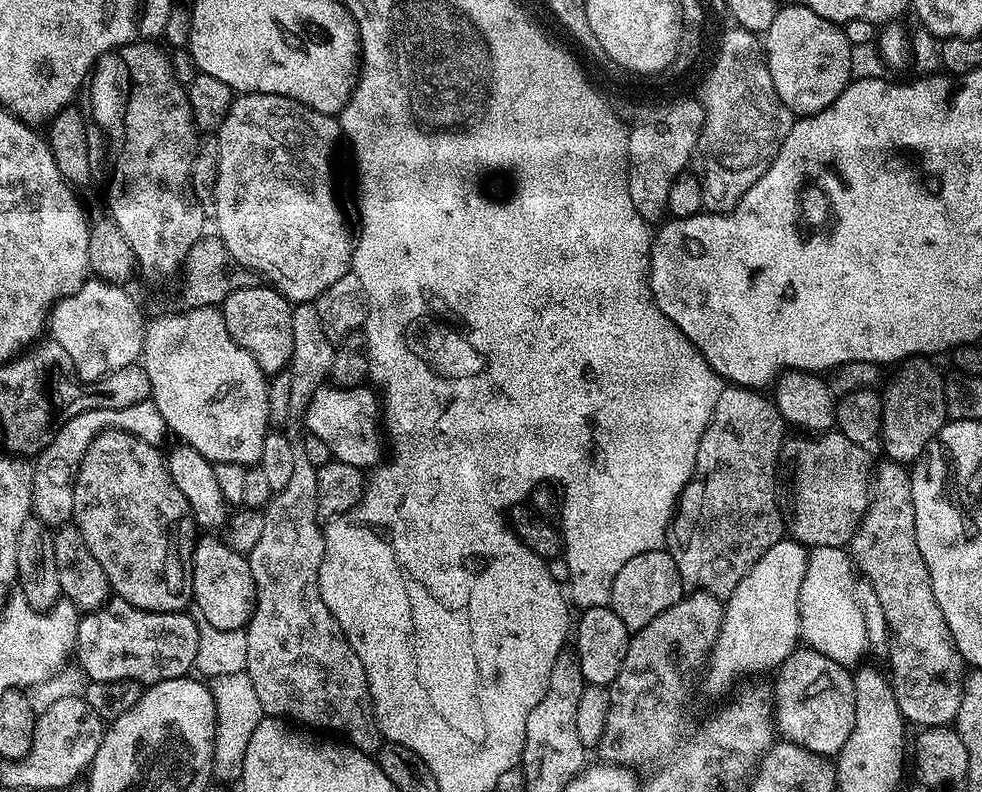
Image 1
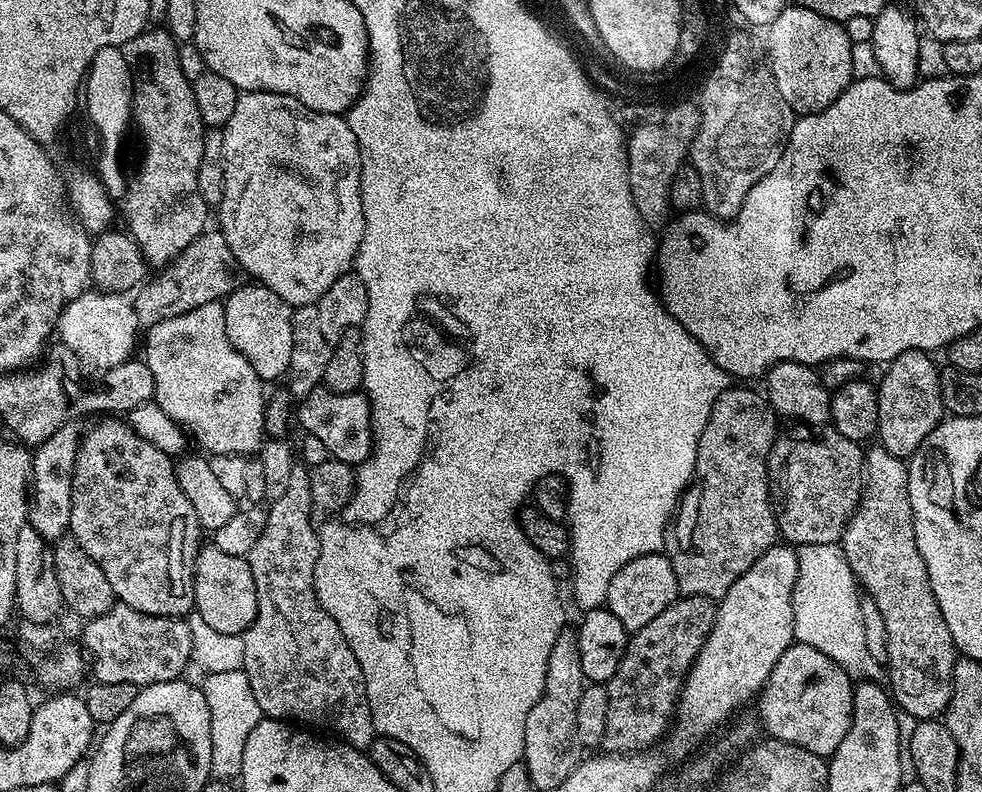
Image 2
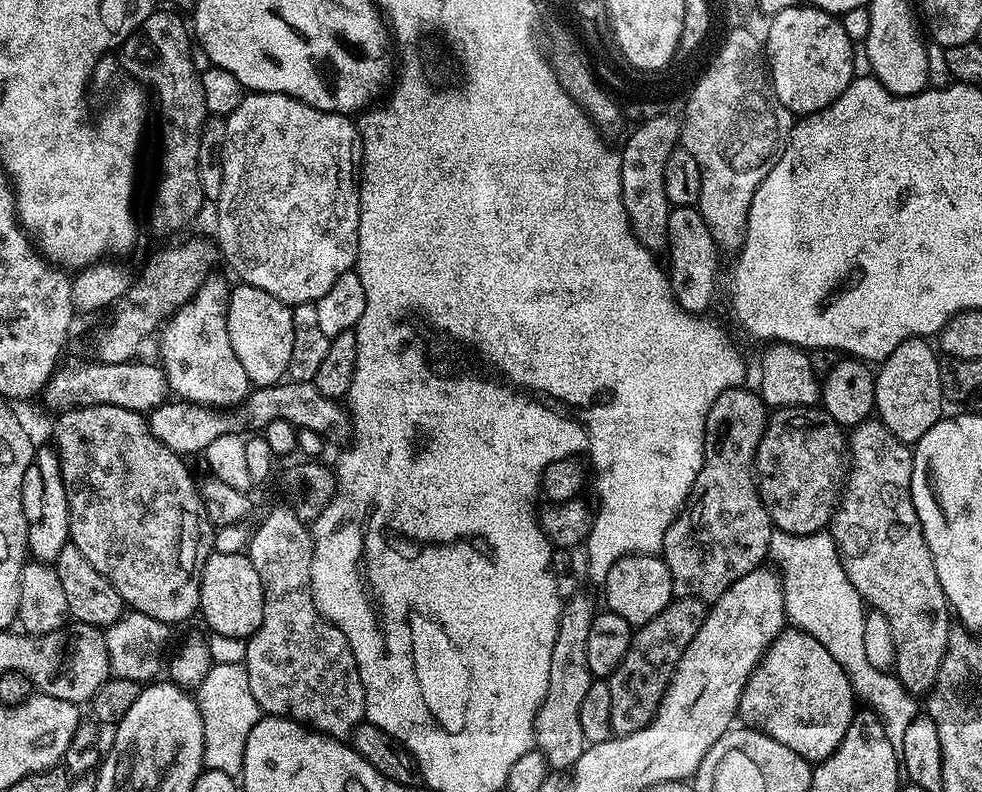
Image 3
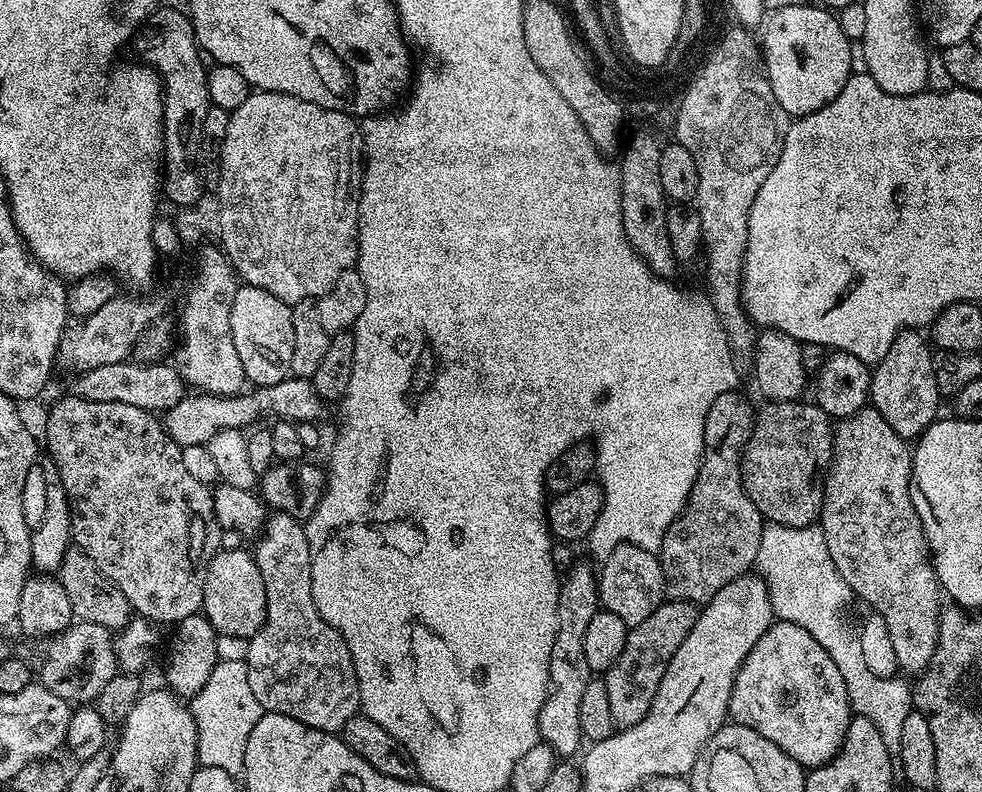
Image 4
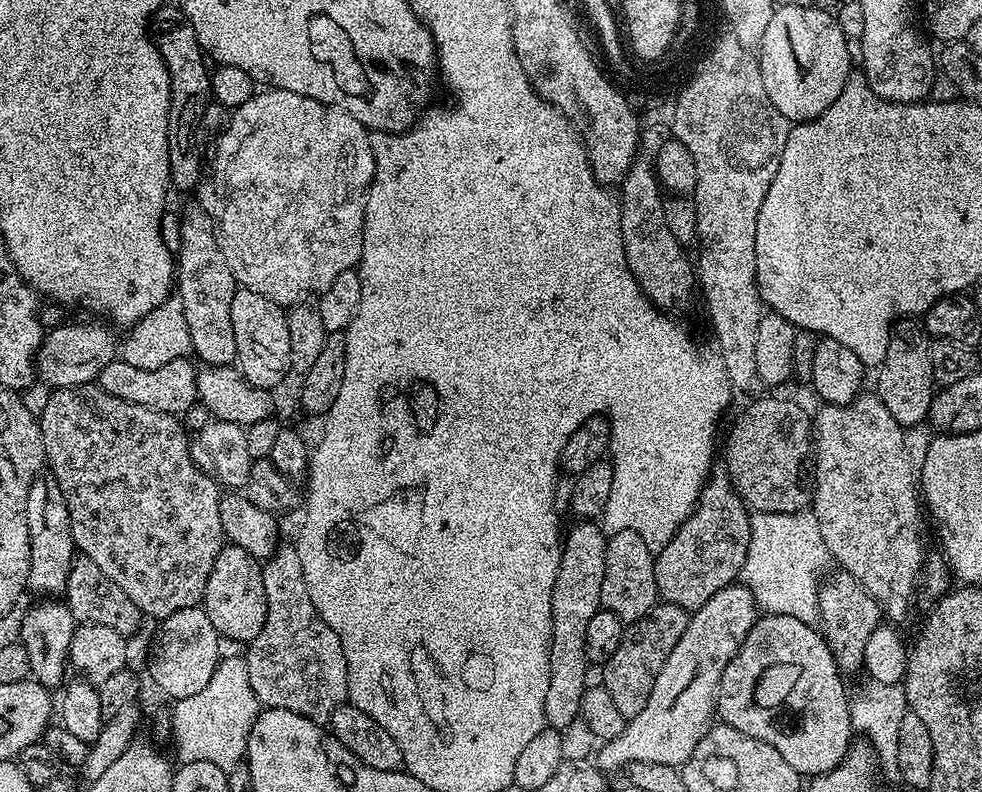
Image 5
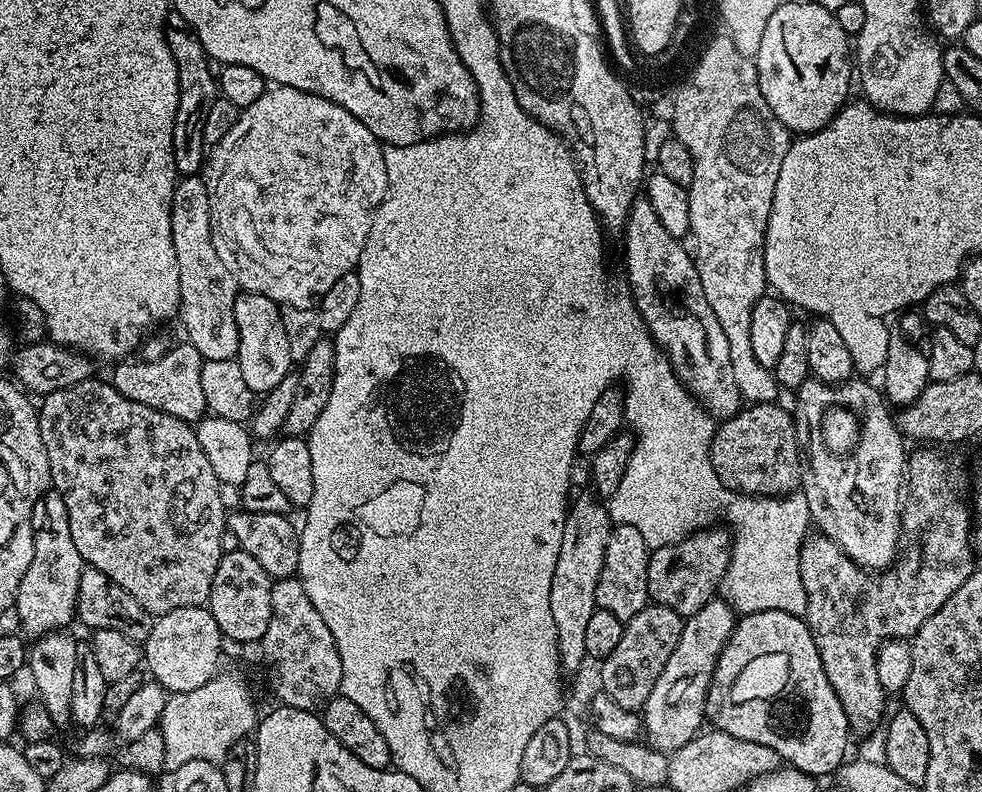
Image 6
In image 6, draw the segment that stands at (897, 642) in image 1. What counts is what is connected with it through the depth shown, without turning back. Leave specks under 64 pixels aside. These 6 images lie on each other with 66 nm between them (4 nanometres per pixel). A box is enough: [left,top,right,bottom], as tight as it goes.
[795,378,905,565]

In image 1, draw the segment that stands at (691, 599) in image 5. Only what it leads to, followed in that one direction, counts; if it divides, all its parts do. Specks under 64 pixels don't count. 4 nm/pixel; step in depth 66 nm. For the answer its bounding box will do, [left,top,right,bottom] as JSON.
[670,387,786,598]

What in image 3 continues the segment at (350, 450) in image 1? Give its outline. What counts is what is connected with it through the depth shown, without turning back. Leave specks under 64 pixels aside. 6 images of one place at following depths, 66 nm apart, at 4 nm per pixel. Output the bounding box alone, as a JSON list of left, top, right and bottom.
[243,382,353,445]

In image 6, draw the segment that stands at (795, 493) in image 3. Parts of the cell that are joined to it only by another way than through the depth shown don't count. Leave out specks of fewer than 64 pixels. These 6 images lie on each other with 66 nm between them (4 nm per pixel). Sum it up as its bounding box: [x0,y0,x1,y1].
[712,402,802,498]

